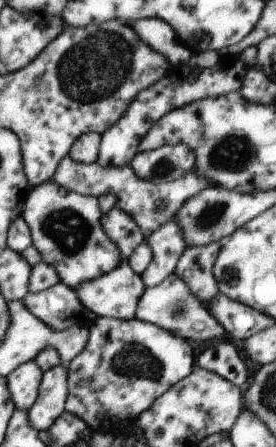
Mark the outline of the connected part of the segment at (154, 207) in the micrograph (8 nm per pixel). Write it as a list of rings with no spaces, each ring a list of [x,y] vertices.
[[[65,156],[59,166],[57,166],[57,172],[55,176],[51,178],[53,182],[57,182],[61,188],[67,188],[69,192],[77,192],[81,196],[93,196],[97,198],[99,194],[115,194],[117,202],[115,206],[121,208],[123,212],[127,212],[139,226],[139,230],[143,232],[143,242],[139,246],[135,246],[135,250],[131,252],[127,264],[129,268],[135,272],[135,274],[143,274],[143,270],[147,268],[147,264],[151,262],[151,248],[147,244],[147,238],[157,232],[163,224],[171,222],[177,214],[177,210],[193,196],[197,196],[199,192],[203,192],[205,188],[209,188],[209,180],[205,176],[201,176],[197,172],[197,168],[193,168],[191,172],[187,172],[181,180],[175,180],[175,182],[163,182],[163,184],[151,184],[151,182],[145,182],[141,178],[137,178],[137,174],[133,172],[131,166],[125,166],[125,168],[103,168],[99,164],[77,164],[73,162],[69,156]]]

